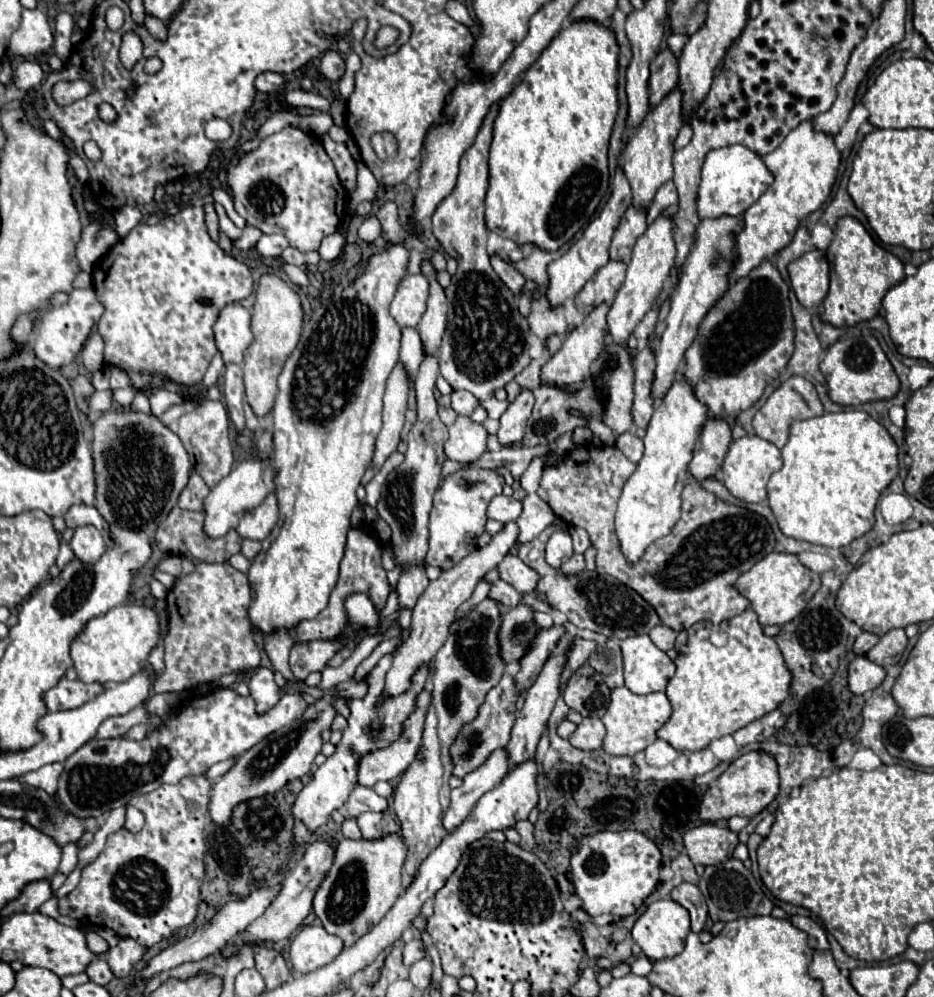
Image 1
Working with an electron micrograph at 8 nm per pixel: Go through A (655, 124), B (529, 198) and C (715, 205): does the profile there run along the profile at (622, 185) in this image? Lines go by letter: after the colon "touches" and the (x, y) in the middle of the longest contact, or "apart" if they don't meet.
A: touches (628, 182)
B: touches (587, 224)
C: apart

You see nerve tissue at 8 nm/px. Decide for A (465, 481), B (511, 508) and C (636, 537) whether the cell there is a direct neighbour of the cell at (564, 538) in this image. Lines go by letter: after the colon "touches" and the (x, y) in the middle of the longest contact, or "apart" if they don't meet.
A: apart
B: apart
C: apart

